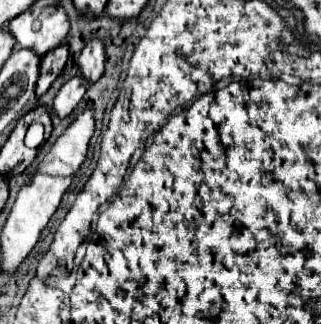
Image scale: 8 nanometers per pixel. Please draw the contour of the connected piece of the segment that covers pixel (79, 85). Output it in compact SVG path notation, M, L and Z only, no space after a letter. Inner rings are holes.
M76 75L76 77L68 79L68 81L62 85L62 89L58 91L58 95L56 95L56 101L54 101L54 107L52 107L54 115L60 117L60 119L64 119L66 115L70 115L72 109L74 109L74 107L80 103L80 99L84 97L86 89L88 89L88 81L86 81L82 75Z

